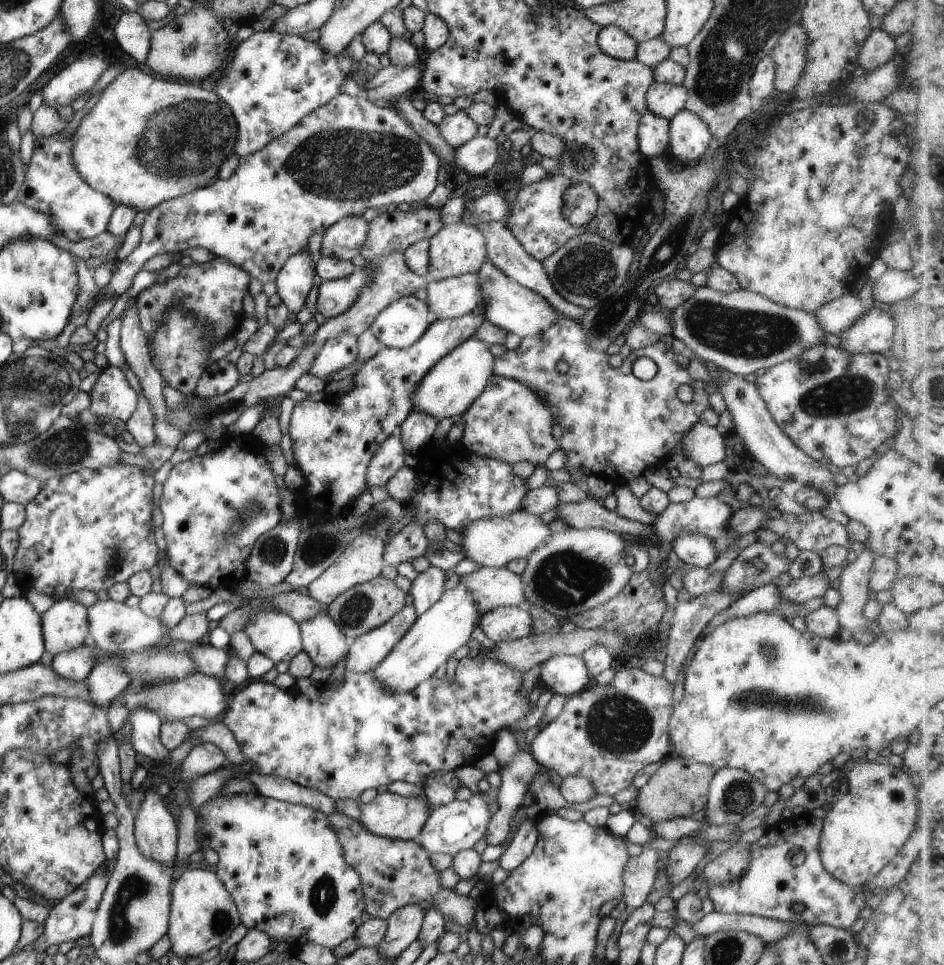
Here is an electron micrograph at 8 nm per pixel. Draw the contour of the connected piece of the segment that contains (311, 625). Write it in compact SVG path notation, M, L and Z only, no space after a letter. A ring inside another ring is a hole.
M322 613L310 620L300 623L301 641L303 651L312 659L312 662L318 668L328 668L328 666L336 667L340 659L347 655L351 641L347 636L336 626L336 623L329 616L329 613Z

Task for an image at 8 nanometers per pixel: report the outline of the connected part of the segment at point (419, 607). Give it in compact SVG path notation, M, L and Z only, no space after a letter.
M430 565L411 582L412 604L418 616L440 600L446 580L445 570Z

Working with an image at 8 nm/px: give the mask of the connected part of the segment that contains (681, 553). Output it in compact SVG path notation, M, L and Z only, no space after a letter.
M688 533L673 542L673 550L679 560L692 567L710 566L717 559L715 542L709 536Z

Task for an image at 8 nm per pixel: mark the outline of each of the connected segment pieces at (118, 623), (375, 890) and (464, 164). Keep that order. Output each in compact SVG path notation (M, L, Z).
M110 598L98 599L92 606L87 607L87 611L90 641L110 654L129 653L156 646L170 630L164 628L160 618L149 617L141 611L140 607L129 607L125 603L113 601Z
M341 813L327 815L343 846L345 861L359 875L365 898L364 908L368 914L384 920L400 907L418 905L425 913L436 909L445 918L466 926L474 920L480 903L469 896L447 889L441 883L441 874L430 863L430 853L415 839L391 839L370 832L359 820Z
M476 134L455 150L453 162L469 175L479 176L494 166L500 151L494 139Z

